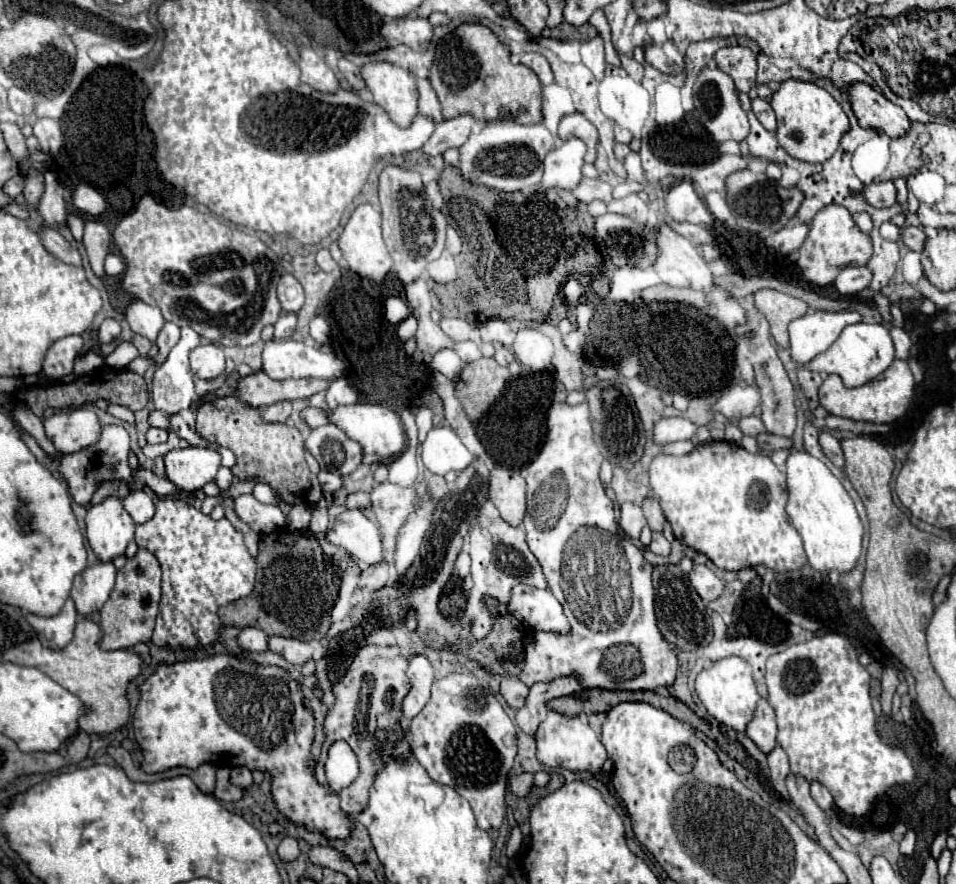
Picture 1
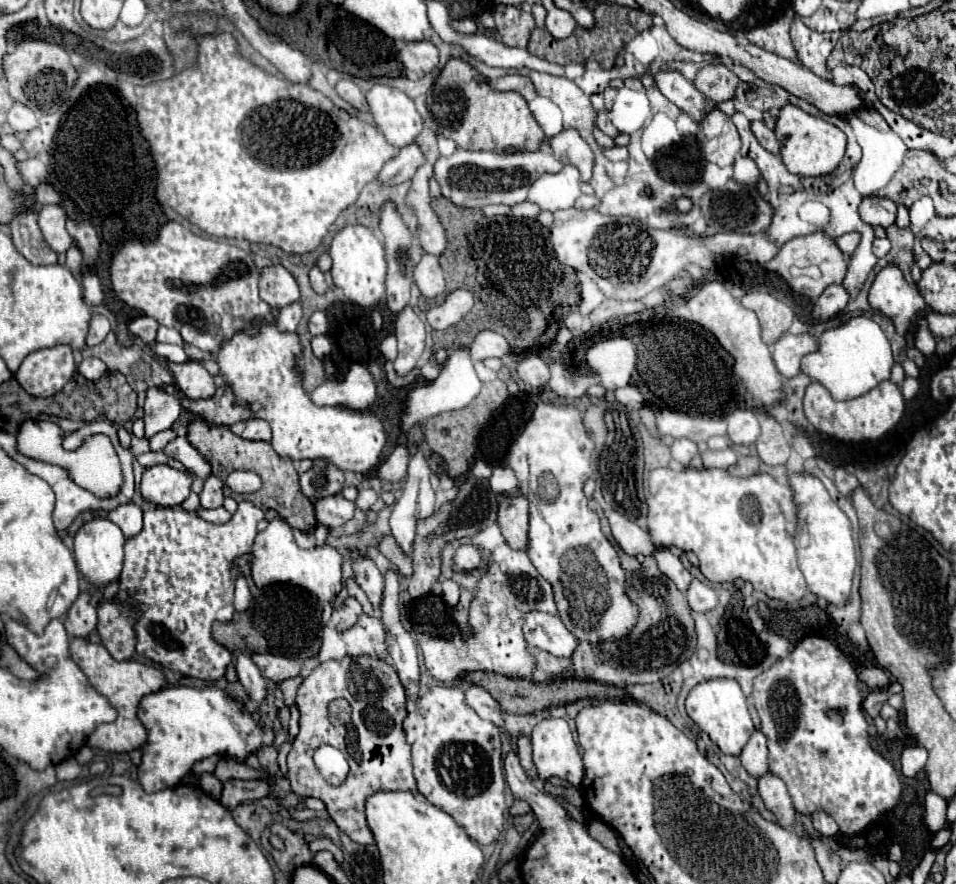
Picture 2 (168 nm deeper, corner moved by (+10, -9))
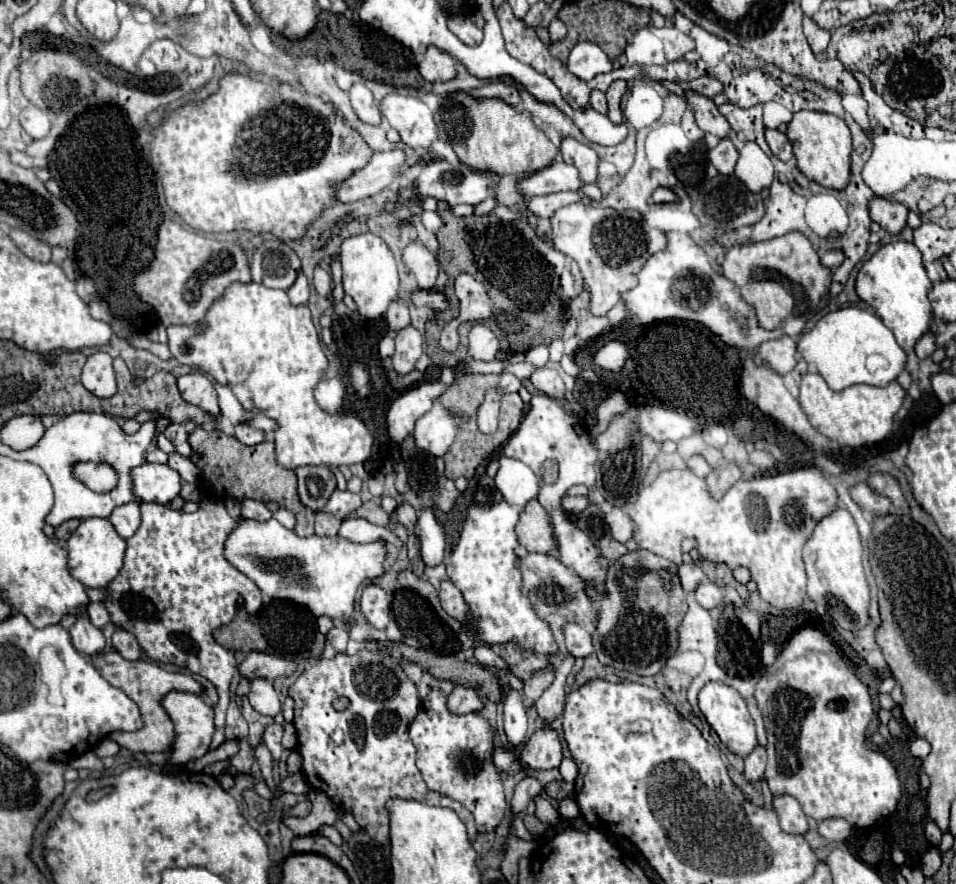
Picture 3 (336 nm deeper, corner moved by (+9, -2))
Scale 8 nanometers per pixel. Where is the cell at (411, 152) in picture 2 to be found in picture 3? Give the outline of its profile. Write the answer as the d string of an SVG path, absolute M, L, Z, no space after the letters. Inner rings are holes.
M400 148L392 152L374 154L364 168L354 170L336 188L334 192L336 202L354 202L378 194L402 174L402 168L404 168L404 152Z

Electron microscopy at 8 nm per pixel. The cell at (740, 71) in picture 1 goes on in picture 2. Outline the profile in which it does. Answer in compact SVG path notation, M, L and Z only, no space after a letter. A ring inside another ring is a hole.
M709 63L699 69L695 77L695 87L705 93L707 101L723 103L735 97L735 91L739 87L739 77L721 63L719 65Z

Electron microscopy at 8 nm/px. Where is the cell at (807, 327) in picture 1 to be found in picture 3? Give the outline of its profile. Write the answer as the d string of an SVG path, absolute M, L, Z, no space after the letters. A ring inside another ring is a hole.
M780 336L762 342L756 350L756 362L766 362L776 374L788 374L796 366L796 338Z

